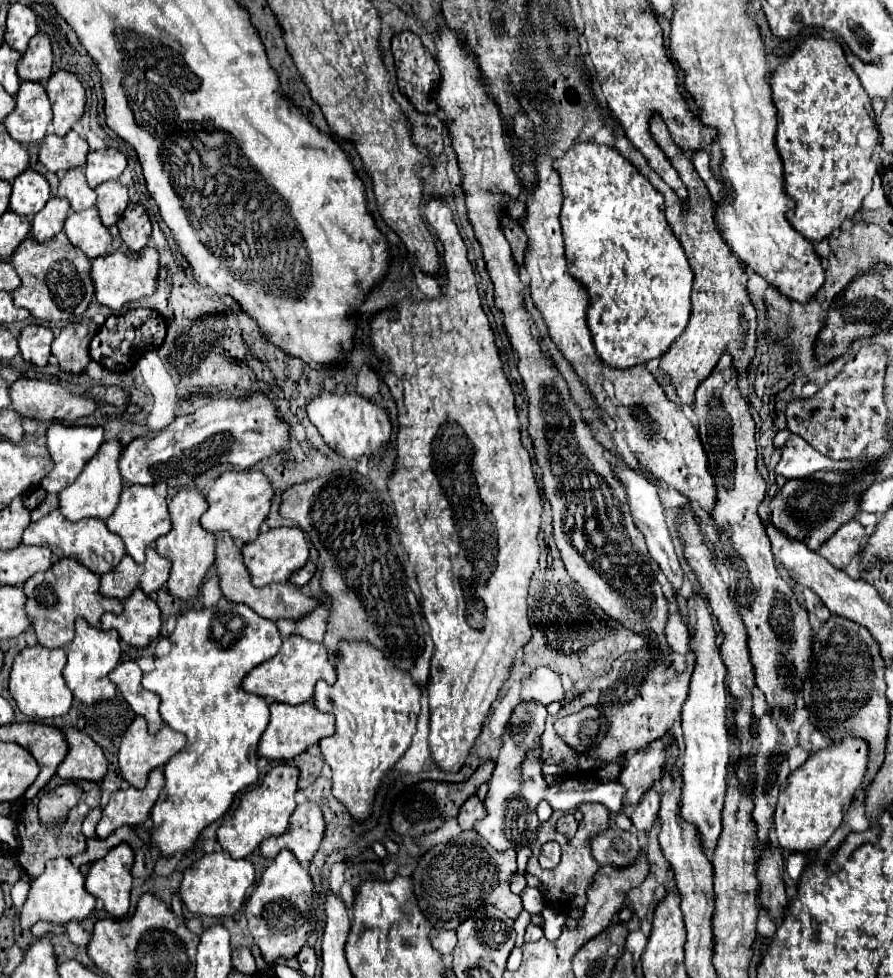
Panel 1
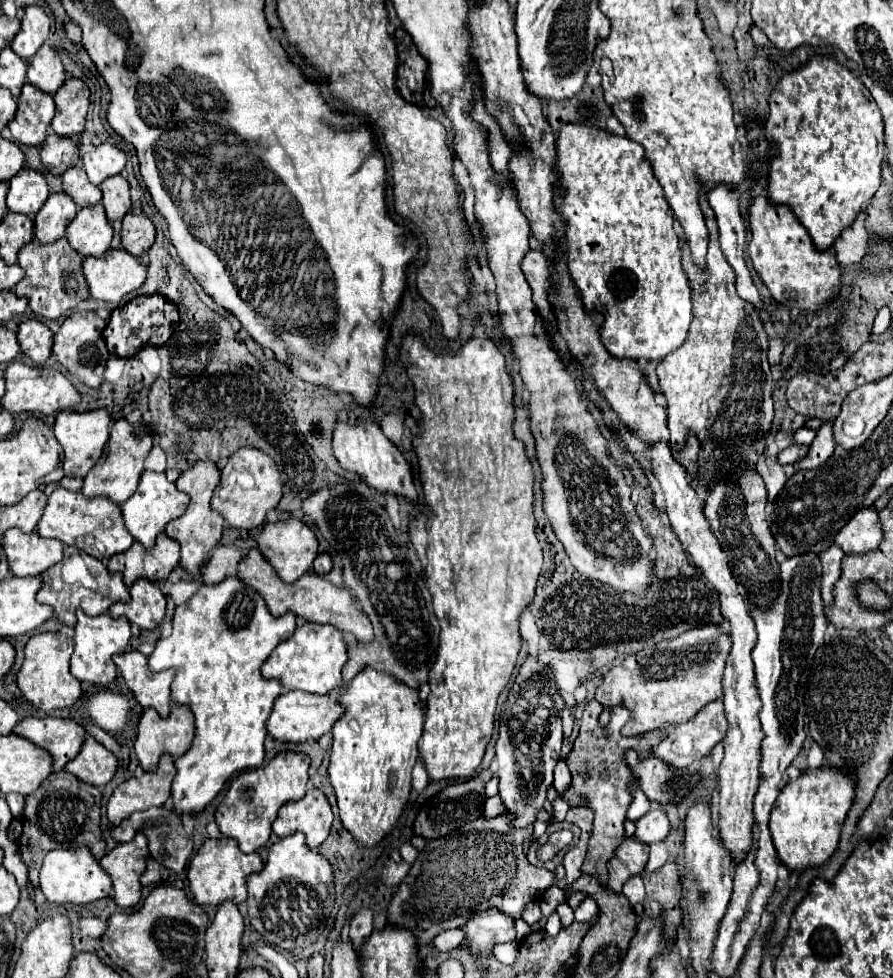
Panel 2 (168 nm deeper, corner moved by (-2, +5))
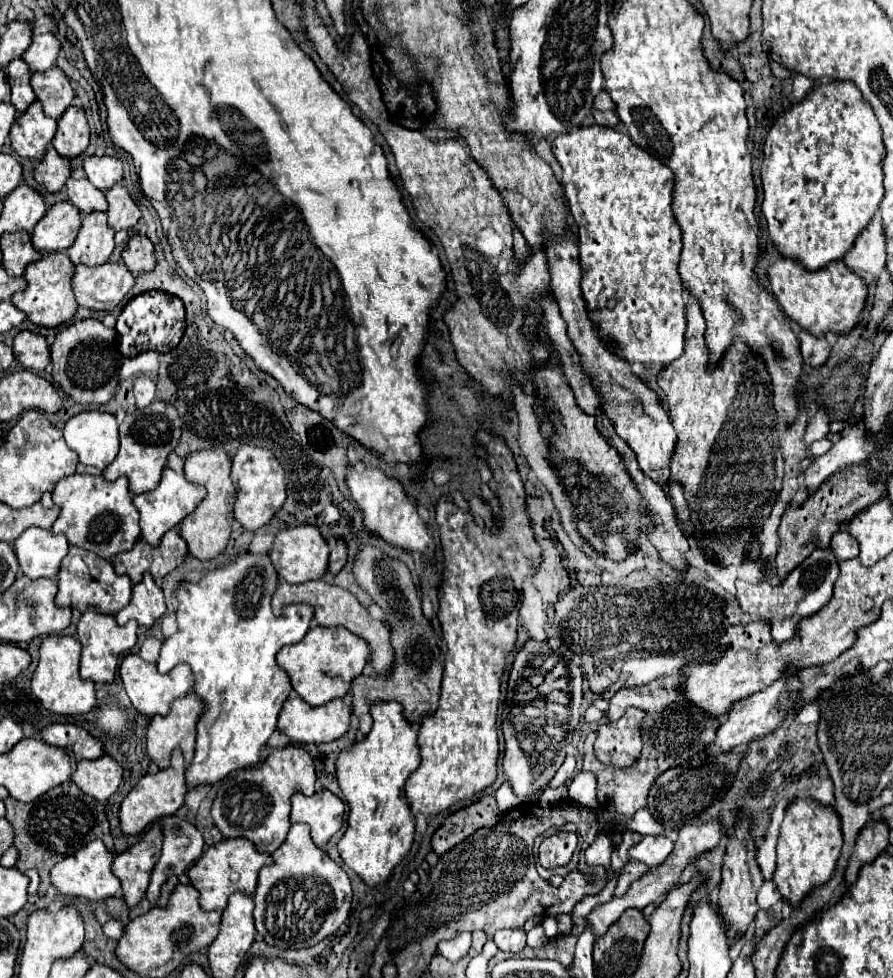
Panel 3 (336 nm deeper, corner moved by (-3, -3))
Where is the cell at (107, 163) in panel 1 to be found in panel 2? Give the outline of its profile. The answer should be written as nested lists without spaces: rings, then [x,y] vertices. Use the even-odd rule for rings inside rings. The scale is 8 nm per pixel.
[[[102,143],[84,155],[84,171],[94,185],[100,185],[104,179],[118,175],[126,165],[126,155],[110,143]]]

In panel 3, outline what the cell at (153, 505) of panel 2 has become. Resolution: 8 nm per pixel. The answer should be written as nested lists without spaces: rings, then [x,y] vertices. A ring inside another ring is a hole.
[[[165,469],[161,475],[159,485],[153,491],[135,495],[133,505],[139,511],[139,527],[141,527],[141,539],[147,541],[149,545],[159,545],[159,539],[165,531],[173,529],[175,525],[179,525],[189,513],[195,511],[195,507],[201,503],[201,499],[205,497],[203,489],[199,489],[197,485],[191,485],[183,473],[175,473],[173,469]]]

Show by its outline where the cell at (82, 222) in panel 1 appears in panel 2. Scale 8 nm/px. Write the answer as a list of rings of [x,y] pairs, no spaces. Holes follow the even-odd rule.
[[[82,207],[74,221],[68,225],[66,237],[82,257],[100,257],[106,253],[112,241],[112,225],[104,215],[104,207]]]

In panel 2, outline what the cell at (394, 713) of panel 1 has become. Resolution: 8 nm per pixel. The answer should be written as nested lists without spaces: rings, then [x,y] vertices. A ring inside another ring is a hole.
[[[364,669],[362,673],[358,673],[346,687],[344,695],[338,697],[338,701],[346,707],[346,713],[342,719],[336,721],[332,729],[334,741],[328,767],[330,783],[338,797],[340,819],[344,829],[354,837],[356,843],[374,849],[396,827],[400,815],[406,809],[412,783],[412,767],[418,759],[418,739],[422,735],[424,713],[418,699],[418,691],[374,669]]]

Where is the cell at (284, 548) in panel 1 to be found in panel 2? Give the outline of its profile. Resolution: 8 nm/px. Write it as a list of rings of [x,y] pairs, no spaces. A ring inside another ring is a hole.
[[[296,517],[276,521],[276,523],[266,523],[260,535],[256,537],[256,543],[260,553],[266,557],[266,561],[276,569],[280,579],[286,583],[294,583],[298,577],[312,571],[312,561],[318,555],[318,539],[314,531]]]

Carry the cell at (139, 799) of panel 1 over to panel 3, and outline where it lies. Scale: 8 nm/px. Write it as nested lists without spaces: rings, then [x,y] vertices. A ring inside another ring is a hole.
[[[179,749],[173,751],[171,755],[171,765],[163,771],[157,771],[153,775],[143,775],[139,783],[129,791],[129,795],[123,799],[121,809],[119,809],[119,821],[121,821],[121,831],[127,835],[141,833],[149,823],[153,823],[161,815],[173,815],[185,799],[187,785],[185,785],[185,761]]]

